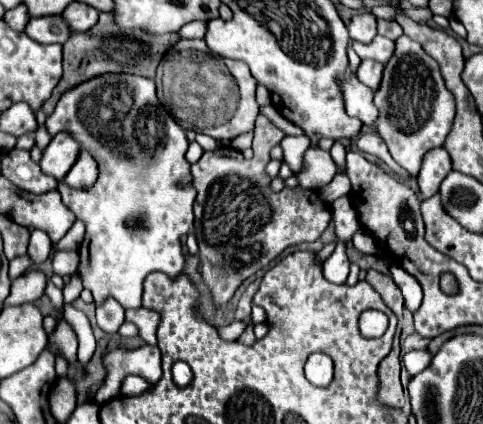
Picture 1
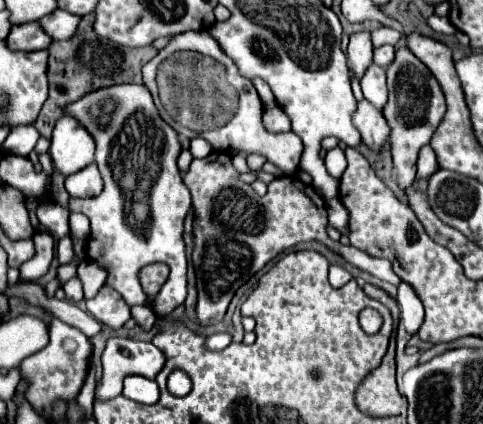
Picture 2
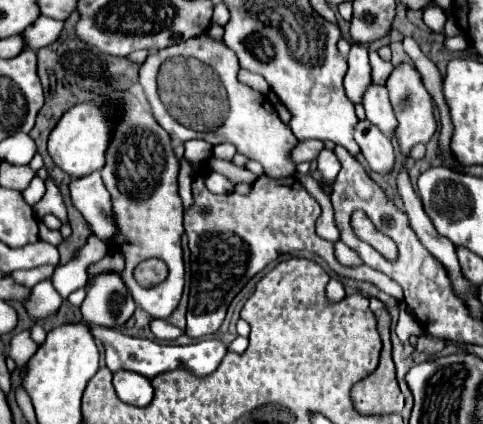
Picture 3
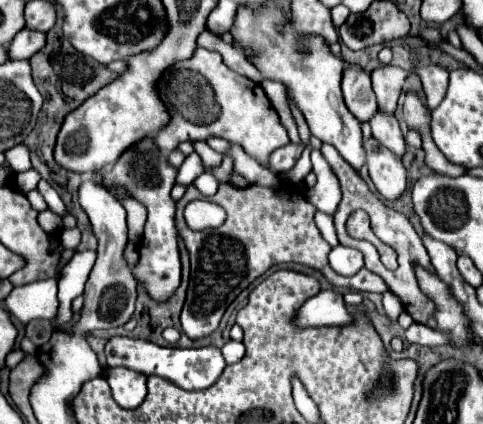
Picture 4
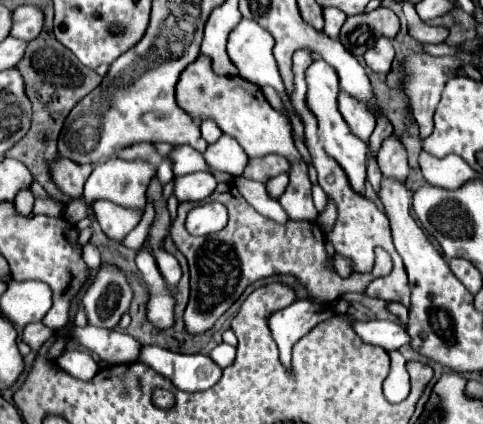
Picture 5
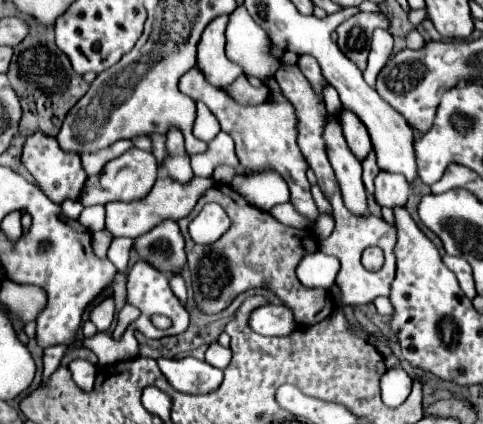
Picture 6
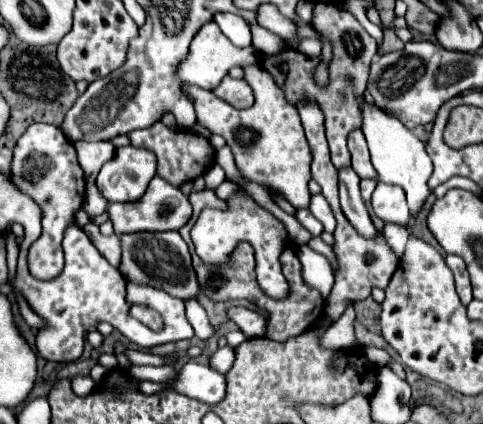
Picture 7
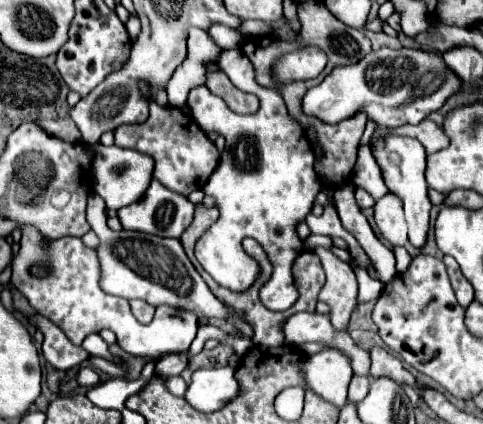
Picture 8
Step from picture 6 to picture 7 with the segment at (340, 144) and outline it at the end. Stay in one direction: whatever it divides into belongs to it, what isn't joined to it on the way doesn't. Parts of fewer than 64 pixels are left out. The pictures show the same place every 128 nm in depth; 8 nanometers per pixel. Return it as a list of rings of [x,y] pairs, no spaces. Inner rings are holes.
[[[340,168],[338,170],[340,178],[340,206],[346,218],[352,222],[352,226],[366,238],[376,236],[376,228],[370,220],[370,214],[366,210],[366,204],[360,196],[360,178],[352,168]]]

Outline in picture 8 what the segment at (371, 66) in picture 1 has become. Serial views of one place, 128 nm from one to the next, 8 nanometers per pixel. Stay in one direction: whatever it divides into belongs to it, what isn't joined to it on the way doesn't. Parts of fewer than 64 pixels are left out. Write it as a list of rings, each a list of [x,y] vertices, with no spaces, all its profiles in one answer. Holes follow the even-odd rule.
[[[392,192],[384,194],[374,204],[374,220],[384,234],[384,238],[390,242],[390,246],[404,246],[408,242],[406,236],[406,220],[404,210],[400,204],[400,198]]]

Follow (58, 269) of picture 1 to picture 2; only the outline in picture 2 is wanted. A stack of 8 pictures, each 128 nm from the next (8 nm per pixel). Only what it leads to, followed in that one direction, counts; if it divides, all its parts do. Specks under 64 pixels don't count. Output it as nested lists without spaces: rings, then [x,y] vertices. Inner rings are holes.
[[[66,236],[66,238],[58,240],[58,260],[60,260],[60,264],[74,262],[74,258],[76,258],[76,254],[74,254],[74,250],[72,250],[72,242],[70,242],[70,238]]]

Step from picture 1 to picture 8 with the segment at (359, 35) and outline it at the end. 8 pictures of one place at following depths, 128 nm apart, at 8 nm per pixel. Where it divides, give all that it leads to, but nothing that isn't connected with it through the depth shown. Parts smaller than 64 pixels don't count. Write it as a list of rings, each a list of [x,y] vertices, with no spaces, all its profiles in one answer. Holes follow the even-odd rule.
[[[368,144],[358,148],[358,162],[352,172],[352,182],[356,186],[362,186],[364,190],[368,190],[370,196],[374,200],[378,200],[380,196],[384,196],[388,192],[388,188],[382,180],[382,172],[380,172],[376,160],[372,160],[372,158],[374,156],[372,156],[372,150]]]

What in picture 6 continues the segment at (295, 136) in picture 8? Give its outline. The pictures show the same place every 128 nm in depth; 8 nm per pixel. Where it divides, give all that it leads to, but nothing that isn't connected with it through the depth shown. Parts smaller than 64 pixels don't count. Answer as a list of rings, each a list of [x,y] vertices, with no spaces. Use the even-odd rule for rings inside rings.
[[[198,68],[188,70],[180,78],[180,92],[186,96],[192,96],[194,102],[204,102],[212,110],[212,114],[218,118],[222,130],[234,138],[236,156],[240,160],[240,166],[250,168],[250,170],[262,170],[266,166],[274,168],[274,172],[278,172],[288,182],[290,204],[304,217],[315,223],[319,212],[314,204],[314,198],[310,194],[310,182],[306,178],[306,160],[296,144],[298,132],[296,132],[294,108],[282,96],[280,87],[274,78],[266,80],[263,85],[269,89],[269,94],[274,99],[256,104],[256,106],[242,106],[226,90],[208,84],[204,80],[204,74]],[[216,203],[206,204],[188,226],[190,236],[196,244],[212,244],[230,228],[230,218],[225,210]]]

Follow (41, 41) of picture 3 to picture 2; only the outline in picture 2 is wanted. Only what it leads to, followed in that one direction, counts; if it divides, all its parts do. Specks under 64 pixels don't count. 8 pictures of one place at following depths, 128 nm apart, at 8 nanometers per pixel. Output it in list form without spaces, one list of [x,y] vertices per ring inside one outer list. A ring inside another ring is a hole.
[[[56,10],[48,16],[44,16],[40,20],[40,24],[54,40],[68,40],[74,36],[80,20],[82,20],[82,16],[76,16],[72,12],[64,12],[64,10]]]

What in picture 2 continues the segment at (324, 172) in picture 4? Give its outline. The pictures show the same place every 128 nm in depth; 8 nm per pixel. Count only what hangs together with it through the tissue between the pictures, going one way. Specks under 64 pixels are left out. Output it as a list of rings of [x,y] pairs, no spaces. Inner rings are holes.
[[[338,146],[328,150],[324,157],[324,163],[330,176],[340,178],[340,176],[344,174],[344,168],[346,168],[346,156],[344,156],[344,150]]]

